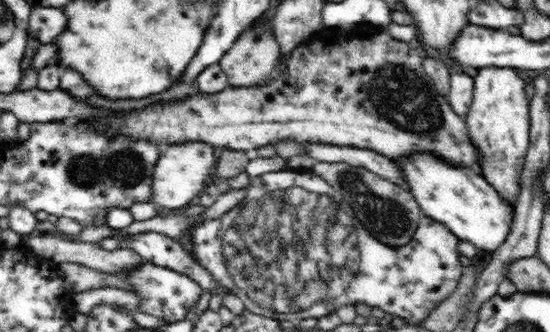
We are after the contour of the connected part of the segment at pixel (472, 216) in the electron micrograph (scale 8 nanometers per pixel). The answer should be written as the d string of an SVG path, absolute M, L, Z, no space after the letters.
M415 153L393 161L399 165L399 174L403 173L403 187L413 194L423 215L445 224L460 240L493 251L510 235L514 207L499 196L498 190L478 170L439 159L431 153Z

